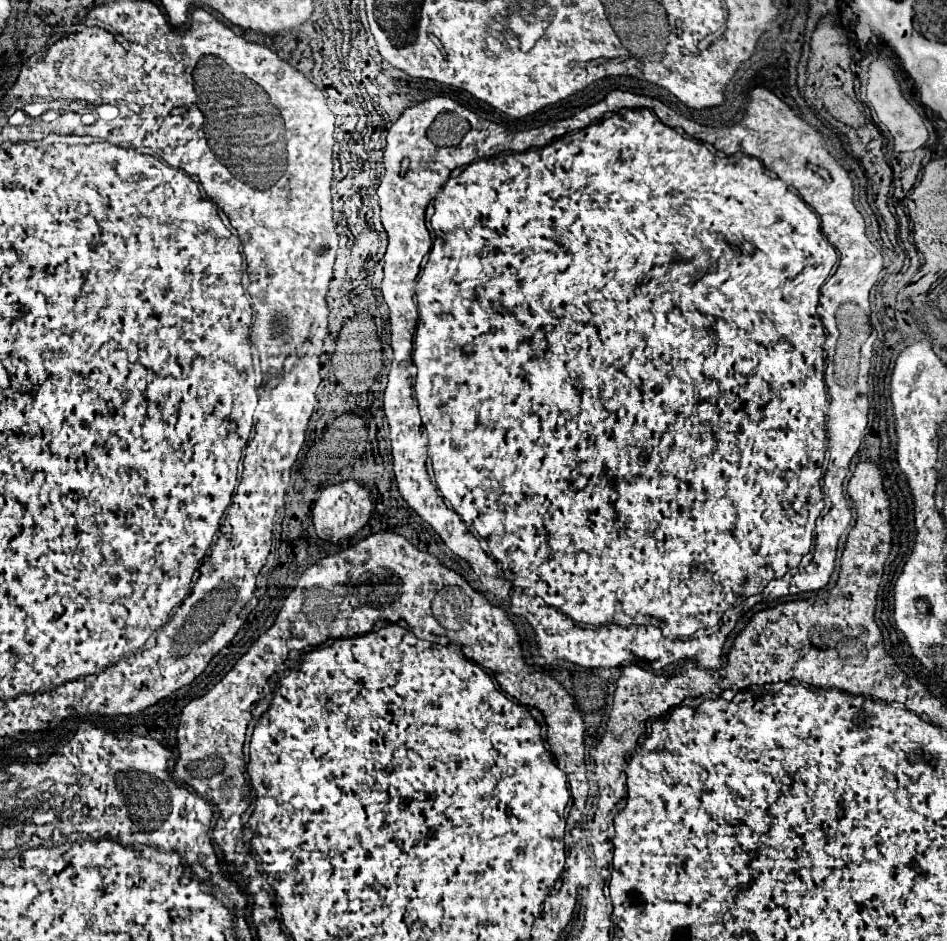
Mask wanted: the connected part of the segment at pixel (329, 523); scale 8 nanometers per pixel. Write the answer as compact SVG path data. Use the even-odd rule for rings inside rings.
M354 478L324 488L318 502L312 508L312 520L314 520L318 538L336 544L340 540L348 540L352 536L356 536L356 532L362 526L366 526L372 516L372 500L368 496L364 496L364 492L370 492L370 488L366 484L358 486L358 480L354 480Z

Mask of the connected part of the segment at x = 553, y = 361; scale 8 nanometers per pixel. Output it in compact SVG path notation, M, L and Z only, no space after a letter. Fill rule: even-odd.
M756 86L756 88L752 88L752 90L750 90L750 94L748 94L748 98L750 98L750 100L748 100L748 108L746 108L746 114L744 114L744 116L742 116L742 120L740 120L740 122L738 122L738 124L734 124L734 126L724 126L724 128L712 128L712 126L702 126L702 124L698 124L698 122L694 122L694 120L686 120L686 116L682 116L682 114L676 114L676 112L674 112L674 110L670 110L670 108L668 108L668 106L664 106L664 104L662 104L662 102L660 102L660 100L656 100L656 98L650 98L650 96L640 96L640 94L632 94L632 92L624 92L624 90L612 90L612 92L608 92L608 94L606 94L606 96L604 96L604 100L600 100L600 102L596 102L596 104L592 104L592 106L588 106L588 108L584 108L584 110L580 110L580 112L576 112L576 114L574 114L574 116L570 116L570 118L564 118L564 120L558 120L558 122L554 122L554 124L546 124L546 126L540 126L540 128L534 128L534 130L528 130L528 132L512 132L512 134L508 134L508 130L506 130L506 128L504 128L504 126L500 126L500 124L496 124L496 122L490 122L490 120L484 120L484 118L480 118L480 116L476 116L476 114L474 114L474 112L472 112L472 110L468 110L468 108L466 108L466 106L462 106L462 104L458 104L458 102L456 102L456 100L452 100L452 98L448 98L448 96L436 96L436 98L430 98L430 100L424 100L424 102L420 102L420 104L416 104L416 106L410 106L410 108L406 108L406 110L404 110L404 112L402 112L402 116L400 116L400 118L398 118L398 120L396 120L396 122L394 122L394 126L392 126L392 128L390 128L390 132L388 132L388 144L386 144L386 150L384 150L384 170L386 170L386 172L384 172L384 178L382 178L382 182L380 182L380 186L378 186L378 196L380 196L380 208L382 208L382 214L380 214L380 218L382 218L382 226L384 226L384 230L386 230L386 234L388 234L388 250L386 250L386 254L384 254L384 280L382 280L382 296L384 296L384 300L386 300L386 304L388 304L388 308L390 308L390 332L392 332L392 342L390 342L390 344L392 344L392 350L394 350L394 362L392 362L392 366L390 366L390 374L388 374L388 386L386 386L386 390L384 390L384 412L386 412L386 420L388 420L388 424L390 424L390 440L391 440L391 446L392 446L392 456L393 456L393 470L394 470L394 474L396 474L396 482L398 482L398 490L400 490L400 494L402 494L402 498L404 498L404 500L406 500L406 502L408 502L408 504L410 504L410 508L414 508L414 510L416 510L416 514L418 514L418 516L422 516L422 518L424 518L424 520L426 520L426 522L428 522L428 524L430 524L430 526L432 526L432 528L434 528L434 530L436 530L436 532L438 532L438 536L440 536L440 538L442 538L442 540L444 540L444 542L446 542L446 546L448 546L448 548L450 548L450 550L452 550L452 552L454 552L454 554L458 554L458 556L460 556L460 558L462 558L462 556L478 556L478 554L482 554L482 552L484 552L484 550L482 550L482 546L478 546L478 540L476 540L476 538L474 538L474 536L472 536L472 534L470 534L470 530L468 530L468 526L466 526L466 524L470 524L470 526L472 526L472 528L474 528L474 530L476 530L476 532L478 532L478 534L480 534L480 536L482 536L482 538L484 538L484 540L486 540L486 542L488 542L488 548L490 548L490 552L492 552L492 556L494 556L494 558L496 558L496 560L498 560L498 562L500 562L500 564L502 564L502 572L504 572L504 578L506 578L506 580L508 580L508 582L510 582L510 584L512 584L512 586L518 586L518 588L522 588L522 590L524 590L524 592L526 592L526 594L532 594L532 596L540 596L540 598L542 598L542 600L544 600L544 602L546 602L546 604L548 604L548 605L546 605L546 604L545 604L545 603L544 603L544 608L543 608L543 607L542 607L542 608L539 608L539 613L540 613L540 614L539 614L539 615L540 615L540 617L539 617L539 616L536 616L536 618L530 618L530 619L529 619L529 612L527 612L527 614L526 614L526 621L527 621L527 623L528 623L528 624L530 624L530 626L531 626L531 628L532 628L532 630L533 630L533 631L534 631L534 635L535 635L535 640L536 640L536 642L538 642L538 646L540 646L540 654L542 654L542 656L544 656L544 654L546 654L546 656L544 656L544 660L546 660L546 662L548 662L548 664L550 664L550 662L554 662L554 660L556 660L556 658L560 658L560 660L570 660L570 662L574 662L574 664L580 664L580 666L586 666L586 668L614 668L614 666L626 666L626 664L630 664L630 662L632 662L632 664L634 664L634 658L636 658L636 656L638 656L638 658L644 658L644 660L648 660L648 662L650 662L650 664L652 664L652 666L654 666L654 670L660 670L660 668L664 668L664 666L668 666L668 664L672 664L672 663L675 663L675 662L678 662L678 661L682 661L682 660L690 660L690 662L694 662L694 664L696 664L696 666L700 666L700 668L718 668L718 666L720 666L720 664L722 664L722 644L724 644L724 640L726 640L726 636L728 636L728 632L727 632L727 631L729 631L729 628L730 628L730 624L731 624L731 623L730 623L730 622L724 622L724 623L723 623L723 624L722 624L722 625L721 625L721 628L720 628L720 630L719 630L719 629L718 629L718 630L714 630L714 632L708 632L708 630L700 630L700 628L708 628L708 626L716 626L716 624L718 624L718 622L720 622L720 618L722 618L722 614L724 614L724 612L726 612L726 610L728 610L728 608L732 608L732 606L738 606L738 604L740 604L740 602L742 602L742 600L746 600L746 598L748 598L748 596L754 596L754 594L760 594L760 592L762 592L762 590L764 590L764 592L762 592L762 596L764 596L764 598L766 598L766 600L774 600L774 598L780 598L780 596L788 596L788 594L800 594L800 592L814 592L814 590L820 590L820 588L824 588L824 586L826 586L826 584L828 584L828 580L830 580L830 574L832 574L832 570L834 570L834 560L836 560L836 546L838 546L838 540L840 540L840 538L838 538L838 536L842 536L842 532L844 532L844 530L846 530L846 528L848 528L848 526L850 526L850 520L852 520L852 512L850 512L850 506L848 506L848 498L846 498L846 496L844 496L844 488L842 488L842 482L844 482L844 478L846 478L846 476L848 476L848 466L850 466L850 460L852 460L852 458L854 458L854 454L856 454L856 452L858 452L858 448L860 448L860 442L862 442L862 438L864 438L864 430L866 430L866 422L868 422L868 418L866 418L866 416L868 416L868 398L866 398L866 396L868 396L868 384L866 384L866 380L868 380L868 370L870 370L870 358L872 358L872 344L874 344L874 340L876 340L876 334L874 334L874 328L872 328L872 326L870 326L870 322L868 322L868 314L866 314L866 312L864 312L864 310L862 310L862 308L858 308L858 306L854 306L854 304L852 304L852 302L868 302L868 296L870 296L870 288L872 288L872 286L874 286L874 284L876 284L876 282L878 282L878 276L880 276L880 272L882 272L882 254L880 254L880 252L878 252L878 250L876 250L876 248L874 248L874 246L872 246L872 242L870 242L870 240L868 240L868 238L866 238L866 232L864 232L864 218L862 218L862 214L860 214L860 212L858 212L858 210L856 210L856 206L854 206L854 200L852 200L852 180L850 180L850 176L848 176L848 174L846 174L846 170L842 170L842 168L840 168L840 166L838 166L838 164L836 164L836 166L834 166L834 164L832 164L832 168L830 168L830 170L828 170L828 172L830 172L830 180L824 180L824 178L822 178L822 176L820 176L820 174L816 174L816 172L814 172L814 170L810 170L810 168L808 168L808 156L810 156L810 152L812 152L812 150L814 150L814 148L818 148L818 146L822 146L822 138L820 138L820 134L818 134L818 132L816 132L816 130L814 130L814 128L810 128L810 126L808 126L808 124L806 124L806 122L804 122L804 120L800 120L800 118L798 118L798 116L796 116L796 114L794 114L794 112L792 112L792 110L790 110L790 108L788 108L788 106L786 106L786 104L784 104L784 102L782 102L782 100L780 100L780 98L778 98L778 96L774 96L774 94L772 94L772 92L770 92L770 90L766 90L766 88L762 88L762 86ZM620 108L638 108L638 110L626 110L626 112L620 112L620 114L612 114L612 116L610 116L610 118L606 118L606 120L602 120L602 116L604 116L604 114L606 114L606 112L618 112L618 110L620 110ZM578 128L584 128L584 130L580 130L580 132L576 132L576 134L570 134L570 136L564 136L564 138L558 138L558 140L554 140L554 142L550 142L550 140L552 140L552 138L554 138L554 136L562 136L562 134L566 134L566 132L570 132L570 130L578 130ZM674 128L682 128L682 130L684 130L684 132L686 132L686 134L690 134L690 136L694 136L694 138L698 138L698 140L694 140L694 138L688 138L688 136L686 136L686 134L682 134L682 132L678 132L678 130L674 130ZM704 142L708 142L708 144L712 144L712 146L714 146L714 148L716 148L716 150L720 150L720 152L716 152L716 150L714 150L714 152L710 152L710 148L708 148L708 146L706 146L706 144L704 144ZM464 164L468 164L468 166L466 166L466 168L464 168L464 170L462 170L462 172L460 172L460 174L458 174L458 176L454 176L454 178L450 178L450 180L448 180L448 176L450 176L450 172L452 172L452 170L454 170L454 168L456 168L456 166L464 166ZM764 168L766 168L766 170L772 170L772 172L774 172L774 174L776 174L776 176L778 176L778 178L772 178L772 176L770 176L770 174L768 174L768 172L766 172L766 170L764 170ZM832 176L846 176L846 180L842 180L842 182L838 182L838 180L834 180L834 178L832 178ZM782 180L786 180L786 182L788 182L788 184L790 184L790 186L794 186L794 188L796 188L796 190L798 190L798 194L800 194L800 196L802 196L802 198L800 198L800 196L798 196L798 194L796 194L796 192L792 192L792 190L790 190L790 188L788 188L788 186L786 186L786 184L784 184L784 182L782 182ZM434 196L436 196L436 200L434 200L434 208L436 208L436 212L434 212L434 216L432 216L432 220L430 220L430 224L432 224L432 230L434 230L434 242L432 242L432 238L430 238L430 232L428 232L428 228L426 228L426 206L428 206L428 202L430 202L430 200L432 200L432 198L434 198ZM830 244L832 244L832 246L834 246L834 248L836 248L836 250L838 250L838 252L840 252L840 264L838 264L838 270L836 270L836 272L834 272L834 276L830 276L830 272L832 272L832 268L834 268L834 264L836 264L836 262L838 262L838 254L836 254L836 250L834 250L834 248L832 248L832 246L830 246ZM424 254L428 254L428 262L426 262L426 266L424 266L424 268L422 268L422 270L420 270L420 262L422 262L422 258L424 258ZM414 284L416 284L416 300L417 300L417 307L418 307L418 312L419 312L419 319L418 319L418 312L416 312L416 306L414 306L414 302L412 302L412 296L414 296ZM822 346L824 346L824 348L826 348L826 380L828 380L828 382L826 382L826 384L824 384L824 350L822 350ZM412 360L413 360L413 363L414 363L414 364L415 364L415 366L416 366L416 368L417 368L417 375L416 375L416 380L415 380L415 397L416 397L416 398L412 398L412 394L414 394L414 392L412 392L412 378L410 378L410 372L408 372L408 366L410 366L410 364L412 364ZM826 448L828 448L828 452L830 452L830 462L828 462L828 470L826 470L826 476L824 476L824 477L823 477L823 481L824 481L824 485L823 485L823 488L822 488L822 492L823 492L823 496L824 496L824 500L822 500L822 492L820 492L820 476L822 476L822 462L824 462L824 454L826 454ZM428 456L430 456L430 460L432 460L432 464L434 464L434 474L436 474L436 482L438 482L438 486L436 486L436 482L434 482L434 480L432 480L432 478L430 478L430 474L428 474L428 466L426 466L426 464L428 464L428 458L429 458L429 457L428 457ZM438 488L440 488L440 490L442 490L442 494L444 494L444 498L448 498L448 502L450 502L450 504L452 504L452 508L454 508L454 510L456 510L456 512L454 512L454 510L452 510L452 508L450 508L450 506L448 506L448 504L446 504L446 502L444 502L444 498L442 498L442 496L440 496L440 490L438 490ZM812 532L813 532L813 539L814 539L814 545L815 545L815 551L816 551L816 552L814 552L814 558L812 558L812 560L810 560L810 564L808 564L808 566L802 566L802 568L800 568L800 570L798 570L798 572L794 572L794 574L788 574L788 576L784 576L784 574L786 574L786 572L788 572L788 570L792 570L792 568L796 568L796 566L798 566L798 564L800 564L800 560L802 560L802 556L804 556L804 554L808 554L808 550L810 550L810 546L812 546ZM574 622L582 622L582 624L592 624L592 626L598 626L598 624L614 624L614 626L598 626L598 628L584 628L584 626L578 626L578 624L574 624ZM694 632L696 632L696 636L692 636L692 638L676 638L676 640L668 640L668 638L666 638L666 636L670 636L670 634L674 634L674 636L690 636L690 634L694 634Z

